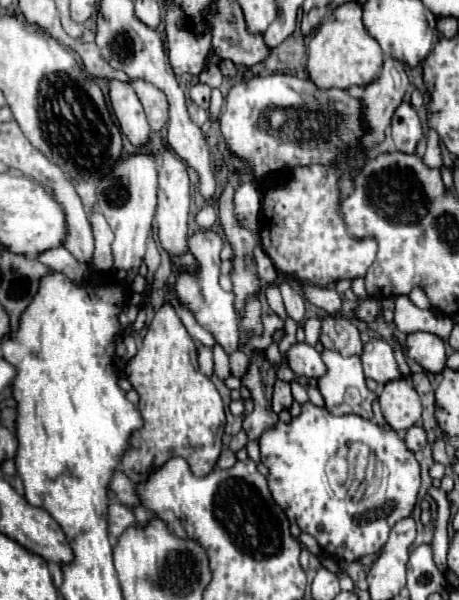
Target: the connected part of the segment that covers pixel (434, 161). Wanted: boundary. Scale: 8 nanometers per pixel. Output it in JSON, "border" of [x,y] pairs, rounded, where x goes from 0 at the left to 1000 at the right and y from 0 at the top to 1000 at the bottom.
{"border":[[[946,217],[932,220],[932,247],[924,257],[924,273],[932,280],[963,280],[963,243],[959,243],[959,230]]]}

